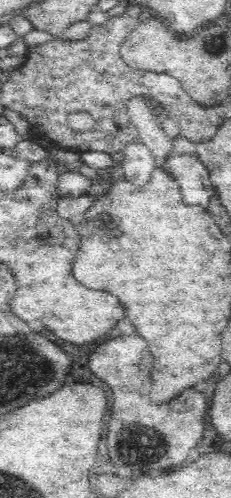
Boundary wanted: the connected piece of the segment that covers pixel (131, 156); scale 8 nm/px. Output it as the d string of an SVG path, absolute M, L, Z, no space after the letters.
M139 139L130 143L123 151L119 172L134 185L142 186L151 177L152 170L156 168L153 153L142 144Z

